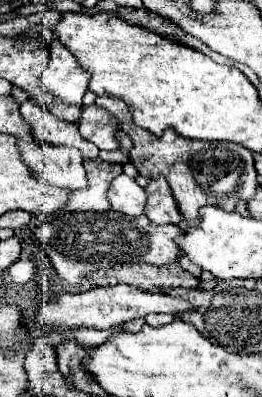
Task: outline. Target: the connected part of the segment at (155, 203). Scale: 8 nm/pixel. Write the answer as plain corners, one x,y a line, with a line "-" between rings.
152,179
146,185
146,193
148,193
148,201
146,201
144,213
148,219
152,219
158,225
182,223
182,215
176,209
176,203
174,203
174,197
170,195
170,187
166,179

